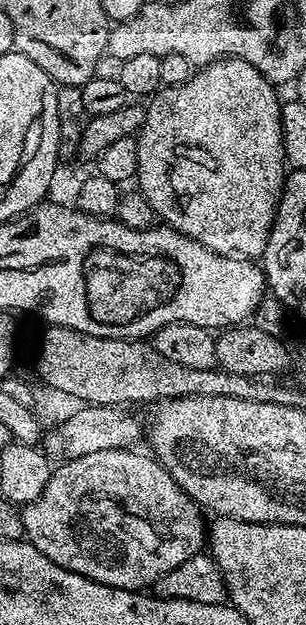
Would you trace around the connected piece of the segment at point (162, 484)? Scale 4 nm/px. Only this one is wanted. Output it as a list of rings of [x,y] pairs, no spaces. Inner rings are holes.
[[[112,451],[81,455],[71,461],[63,461],[60,469],[59,466],[52,468],[49,483],[45,483],[45,491],[41,491],[41,495],[35,501],[30,501],[29,504],[22,506],[26,540],[30,541],[33,547],[37,547],[37,551],[41,551],[41,555],[45,555],[45,559],[49,559],[57,567],[65,567],[77,575],[85,575],[89,579],[109,587],[136,591],[143,591],[154,586],[155,581],[161,579],[161,575],[173,571],[173,567],[181,567],[181,563],[185,563],[187,559],[200,553],[205,545],[205,521],[203,525],[204,514],[201,512],[200,506],[192,501],[187,492],[180,489],[179,484],[170,477],[169,471],[163,469],[154,456],[146,453],[146,457],[143,453],[135,452],[139,451]]]

